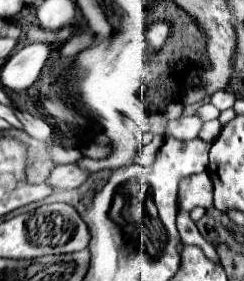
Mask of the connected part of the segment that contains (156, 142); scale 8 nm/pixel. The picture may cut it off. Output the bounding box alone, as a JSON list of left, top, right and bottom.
[135,135,165,167]

